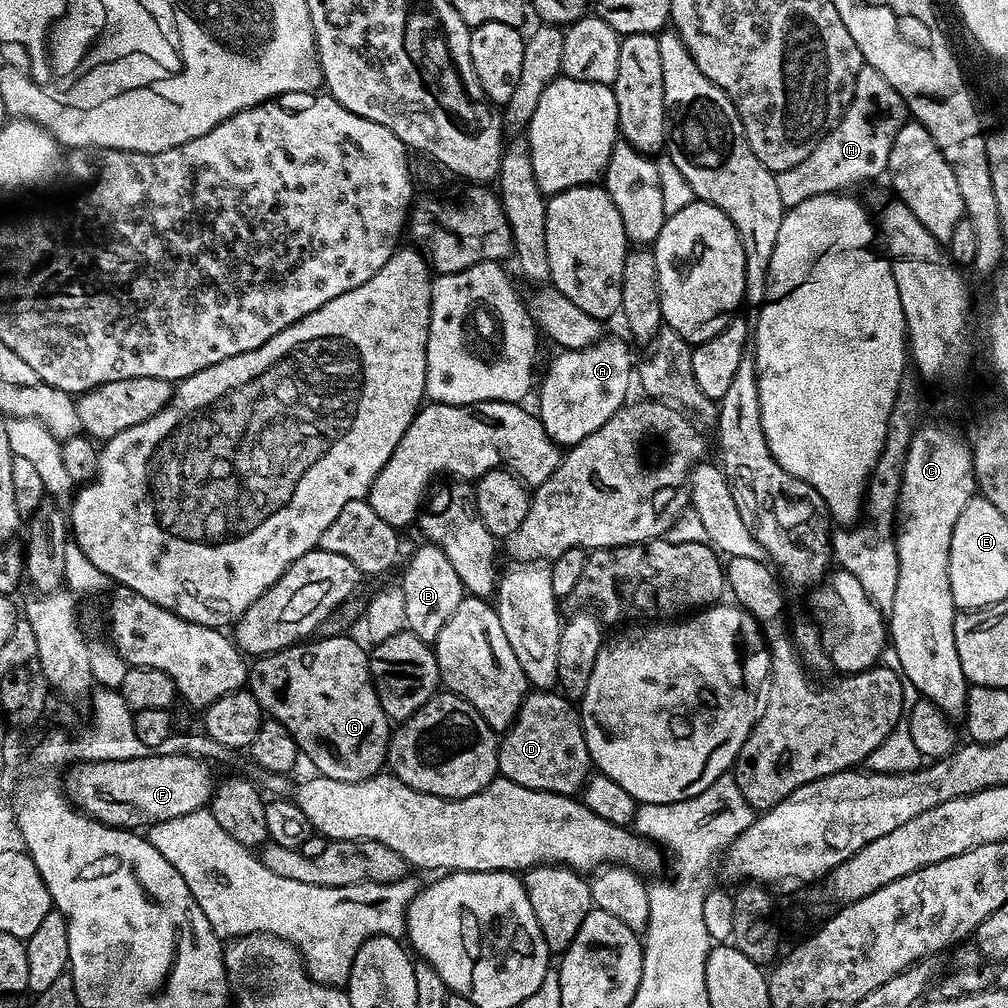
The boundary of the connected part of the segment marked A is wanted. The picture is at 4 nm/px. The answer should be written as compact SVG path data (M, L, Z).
M601 338L595 344L585 348L566 348L557 351L557 356L548 366L544 382L541 386L539 383L538 386L538 392L540 388L538 415L546 434L550 434L554 443L561 446L571 446L582 442L582 438L594 434L594 430L601 428L615 412L624 407L629 399L628 387L631 384L633 387L634 384L634 356L632 360L632 352L628 349L629 341L624 340Z

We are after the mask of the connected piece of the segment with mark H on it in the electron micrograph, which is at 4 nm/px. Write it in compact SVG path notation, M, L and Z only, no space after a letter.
M862 62L854 72L850 90L840 103L840 110L836 127L821 138L814 150L810 150L810 158L798 162L798 166L790 170L776 173L778 195L785 209L822 194L843 193L859 180L872 180L887 173L894 138L898 138L898 130L902 130L910 116L906 102L898 98L890 82L886 82L886 78L882 78L874 66Z

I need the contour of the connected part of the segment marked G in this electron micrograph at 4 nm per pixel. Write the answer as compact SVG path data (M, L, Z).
M337 634L316 638L311 642L294 644L290 648L283 648L280 652L272 652L269 656L261 656L251 665L248 673L247 687L250 689L252 697L259 702L261 708L264 709L271 719L282 722L282 726L286 726L286 730L290 730L294 742L300 747L303 759L305 761L308 759L316 767L313 769L326 778L334 778L342 782L369 780L371 776L377 775L383 769L380 767L385 767L388 758L388 745L390 743L390 721L376 697L376 687L372 685L372 675L368 669L368 658L369 653L358 641L351 640L348 634Z

